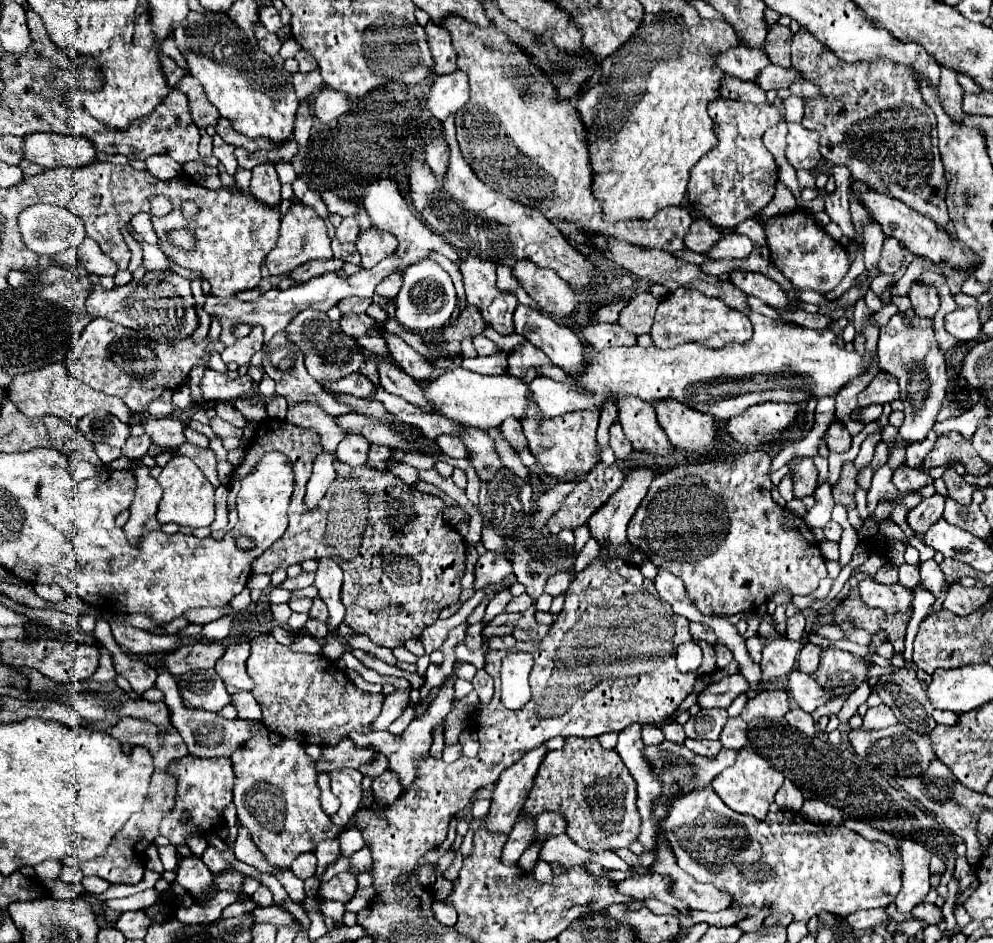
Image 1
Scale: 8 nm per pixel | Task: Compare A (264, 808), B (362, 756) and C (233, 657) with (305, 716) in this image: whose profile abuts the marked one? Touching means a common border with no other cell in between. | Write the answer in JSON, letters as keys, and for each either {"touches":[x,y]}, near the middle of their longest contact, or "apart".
{"A":{"touches":[296,740]},"B":{"touches":[336,743]},"C":{"touches":[246,666]}}

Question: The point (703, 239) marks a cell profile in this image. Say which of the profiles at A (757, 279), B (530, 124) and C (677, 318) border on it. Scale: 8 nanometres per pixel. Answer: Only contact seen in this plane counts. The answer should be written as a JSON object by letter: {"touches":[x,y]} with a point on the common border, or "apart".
{"A":"apart","B":{"touches":[686,233]},"C":"apart"}

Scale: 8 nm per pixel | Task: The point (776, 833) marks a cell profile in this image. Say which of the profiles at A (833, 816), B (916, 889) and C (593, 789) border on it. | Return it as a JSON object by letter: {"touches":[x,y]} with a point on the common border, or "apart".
{"A":{"touches":[820,823]},"B":{"touches":[901,880]},"C":{"touches":[635,790]}}

